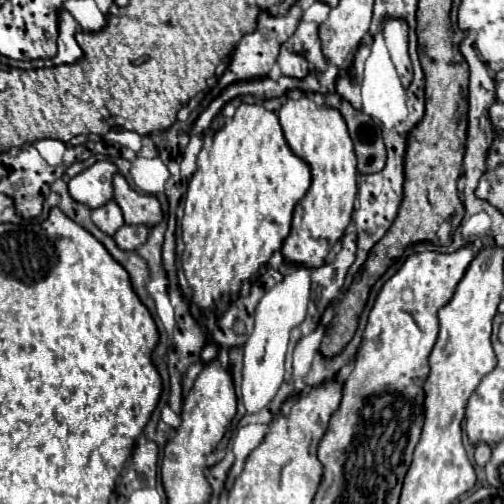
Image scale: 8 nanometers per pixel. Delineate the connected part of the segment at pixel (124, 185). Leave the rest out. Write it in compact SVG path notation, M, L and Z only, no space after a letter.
M122 174L114 176L114 198L122 208L126 224L146 224L152 228L164 218L160 200L132 190Z

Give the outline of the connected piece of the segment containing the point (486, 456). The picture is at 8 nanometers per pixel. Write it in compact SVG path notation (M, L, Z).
M478 442L474 446L474 460L476 460L476 464L484 466L490 460L490 452L492 452L492 448L486 442Z

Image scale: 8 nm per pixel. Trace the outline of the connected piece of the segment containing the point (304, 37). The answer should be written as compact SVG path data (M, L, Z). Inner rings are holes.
M300 22L296 32L290 38L292 50L306 56L314 70L324 72L328 68L326 58L322 56L322 42L318 40L318 24L316 22Z

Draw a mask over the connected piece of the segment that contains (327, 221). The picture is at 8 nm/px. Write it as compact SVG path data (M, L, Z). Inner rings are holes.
M308 96L298 100L288 98L278 112L280 126L284 130L288 146L296 156L304 158L312 170L312 184L306 196L294 208L292 230L284 240L282 254L286 260L318 268L324 258L334 248L334 244L344 236L346 226L352 220L354 200L356 200L356 164L354 164L354 144L342 114L336 108L318 108Z

